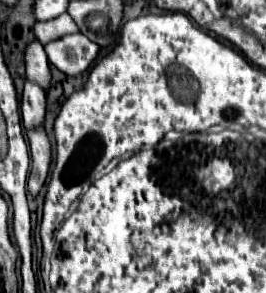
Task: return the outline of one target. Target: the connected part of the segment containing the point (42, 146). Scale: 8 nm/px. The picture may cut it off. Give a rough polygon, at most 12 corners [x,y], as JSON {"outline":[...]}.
{"outline":[[43,129],[29,131],[31,173],[37,197],[49,175],[51,143]]}

